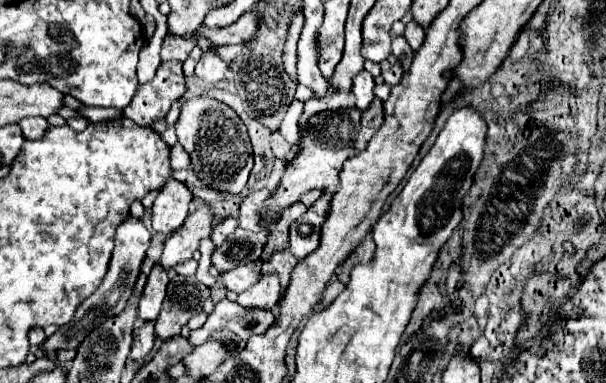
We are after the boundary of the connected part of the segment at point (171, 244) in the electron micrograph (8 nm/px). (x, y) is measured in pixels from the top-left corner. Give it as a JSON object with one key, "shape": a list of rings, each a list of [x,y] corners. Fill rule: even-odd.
{"shape":[[[201,204],[199,209],[188,215],[179,232],[171,234],[163,244],[163,256],[157,264],[163,268],[173,268],[179,262],[191,260],[193,252],[199,248],[203,238],[211,236],[213,230],[213,210],[209,204]]]}

